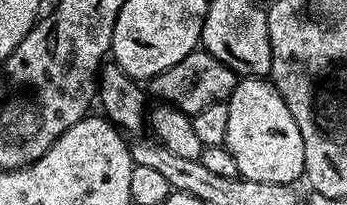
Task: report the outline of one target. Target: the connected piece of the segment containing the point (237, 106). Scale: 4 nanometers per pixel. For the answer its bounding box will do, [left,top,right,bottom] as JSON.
[224,77,304,185]

